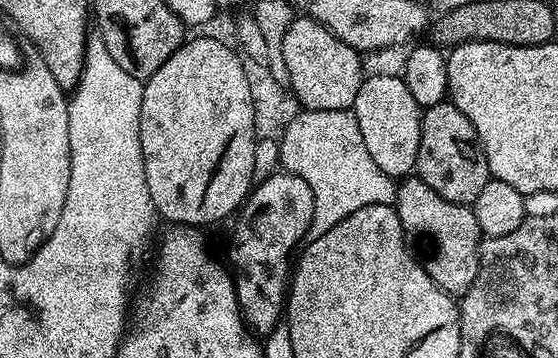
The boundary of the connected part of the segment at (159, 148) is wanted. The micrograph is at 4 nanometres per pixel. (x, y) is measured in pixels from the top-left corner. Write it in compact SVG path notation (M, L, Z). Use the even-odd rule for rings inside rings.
M201 36L198 40L193 38L186 39L185 43L181 45L179 50L175 50L175 54L171 54L171 58L167 58L167 62L163 62L163 66L159 66L159 70L155 70L155 74L151 74L148 80L144 81L145 89L143 90L143 106L139 114L139 142L141 143L141 153L143 154L143 166L147 174L147 190L151 194L151 202L155 206L158 217L162 221L170 220L168 223L173 226L206 226L205 224L217 224L220 220L225 220L234 215L240 209L241 205L245 203L245 199L249 196L251 189L254 187L255 179L253 180L253 171L257 168L257 146L259 146L259 139L256 136L255 130L255 110L253 109L253 100L251 96L250 87L247 86L247 75L244 74L245 60L234 49L229 49L227 45L221 40L216 40L213 36Z

